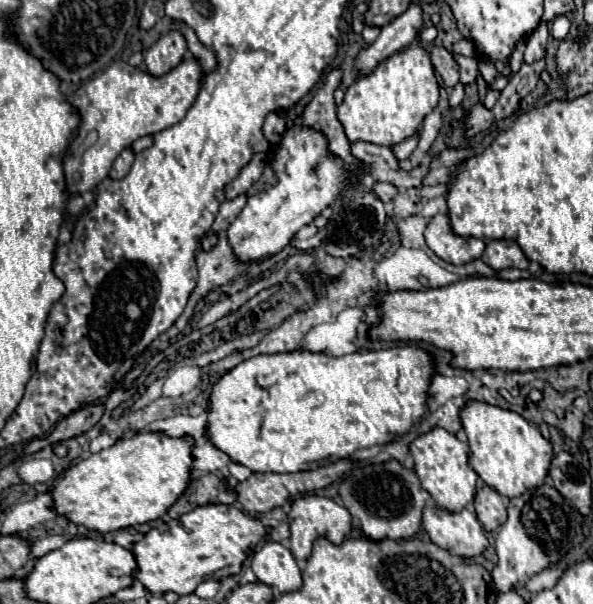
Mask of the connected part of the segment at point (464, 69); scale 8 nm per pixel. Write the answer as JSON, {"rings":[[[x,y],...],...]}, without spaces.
{"rings":[[[453,53],[453,59],[457,61],[459,65],[459,75],[461,75],[461,83],[467,85],[471,81],[475,81],[475,77],[479,75],[479,69],[477,69],[477,61],[471,59],[471,57],[463,57],[463,55],[457,55]]]}

